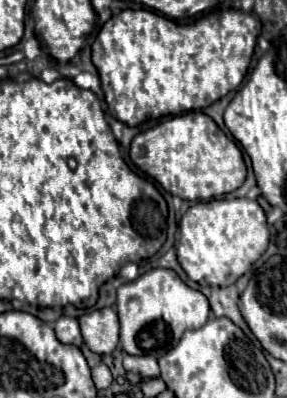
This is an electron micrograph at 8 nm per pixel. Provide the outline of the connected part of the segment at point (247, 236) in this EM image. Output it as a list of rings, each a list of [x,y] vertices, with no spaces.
[[[213,199],[187,209],[179,223],[177,259],[187,277],[199,285],[233,285],[265,253],[269,227],[257,201]]]

